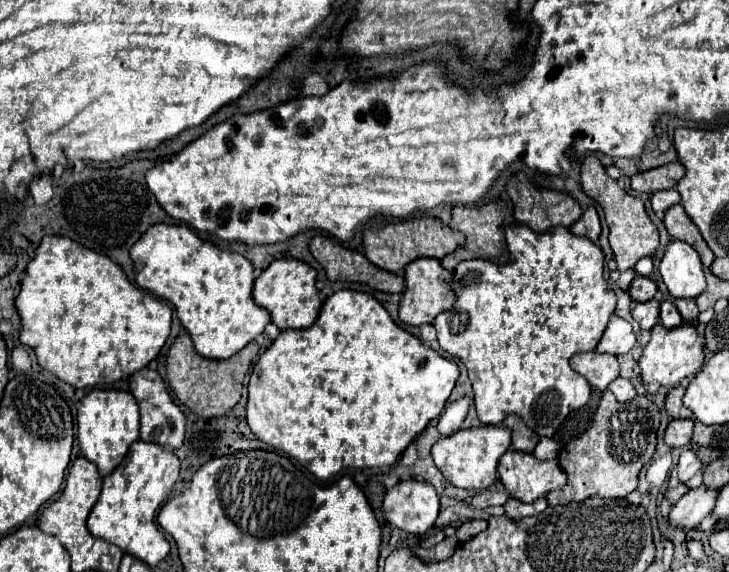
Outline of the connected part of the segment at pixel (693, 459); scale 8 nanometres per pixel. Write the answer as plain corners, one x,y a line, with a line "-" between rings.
683,450
681,456
679,456
679,464
677,464
679,482
687,482
687,480
693,478
695,472
699,472
701,468
703,468
703,464
697,460
697,456
695,456
691,450

